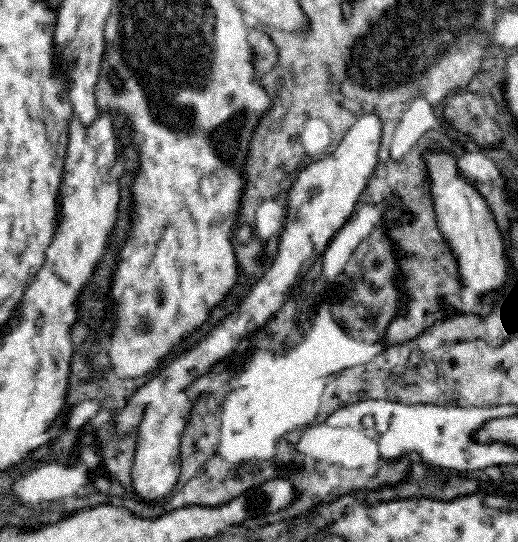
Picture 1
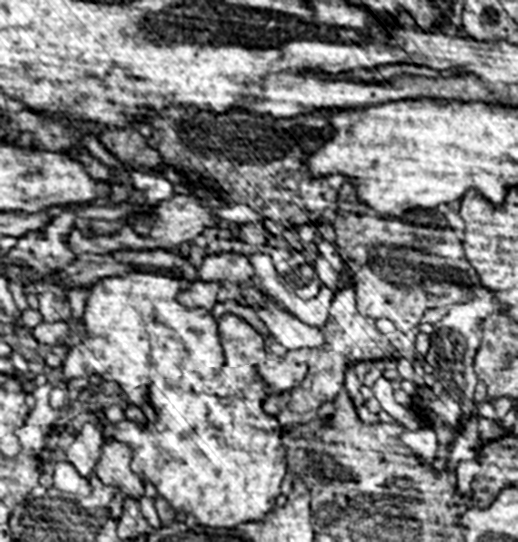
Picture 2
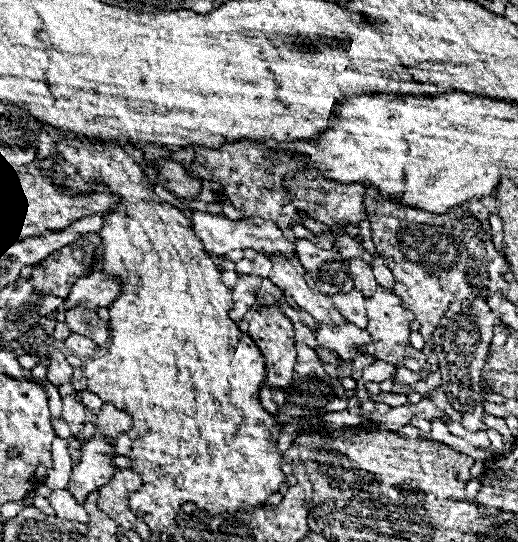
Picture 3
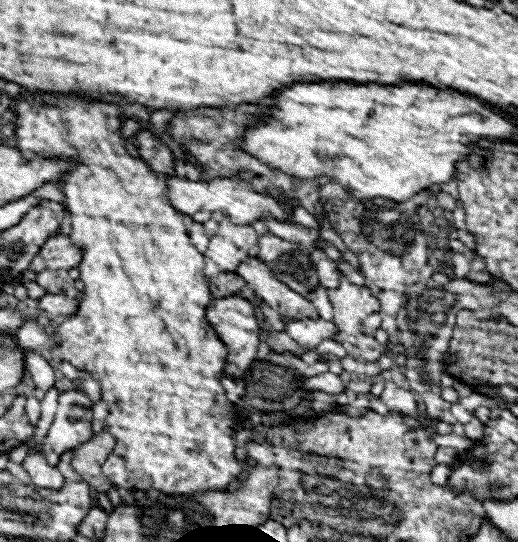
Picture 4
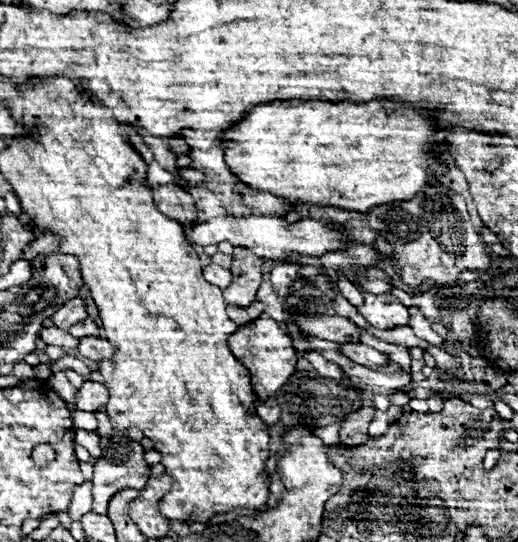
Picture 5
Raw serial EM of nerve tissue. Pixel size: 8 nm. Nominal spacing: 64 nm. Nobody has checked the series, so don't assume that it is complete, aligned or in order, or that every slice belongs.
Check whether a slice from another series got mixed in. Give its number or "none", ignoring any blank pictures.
1

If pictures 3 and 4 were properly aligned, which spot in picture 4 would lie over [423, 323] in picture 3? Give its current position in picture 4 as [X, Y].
[386, 310]

